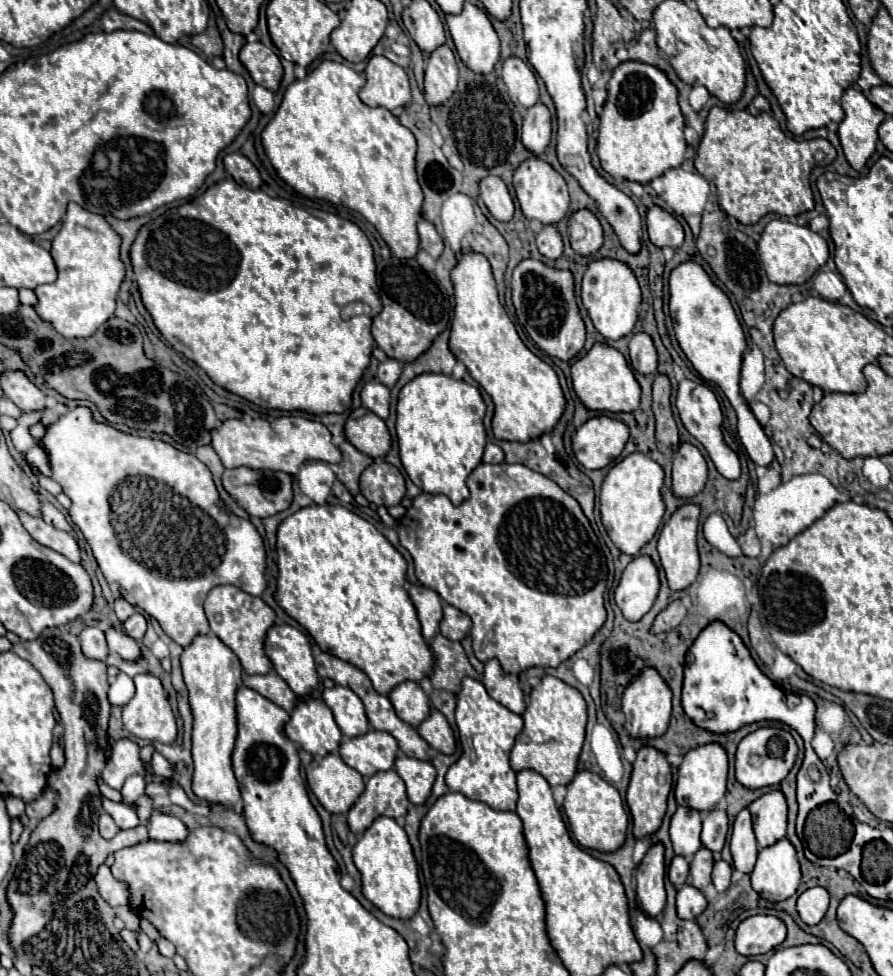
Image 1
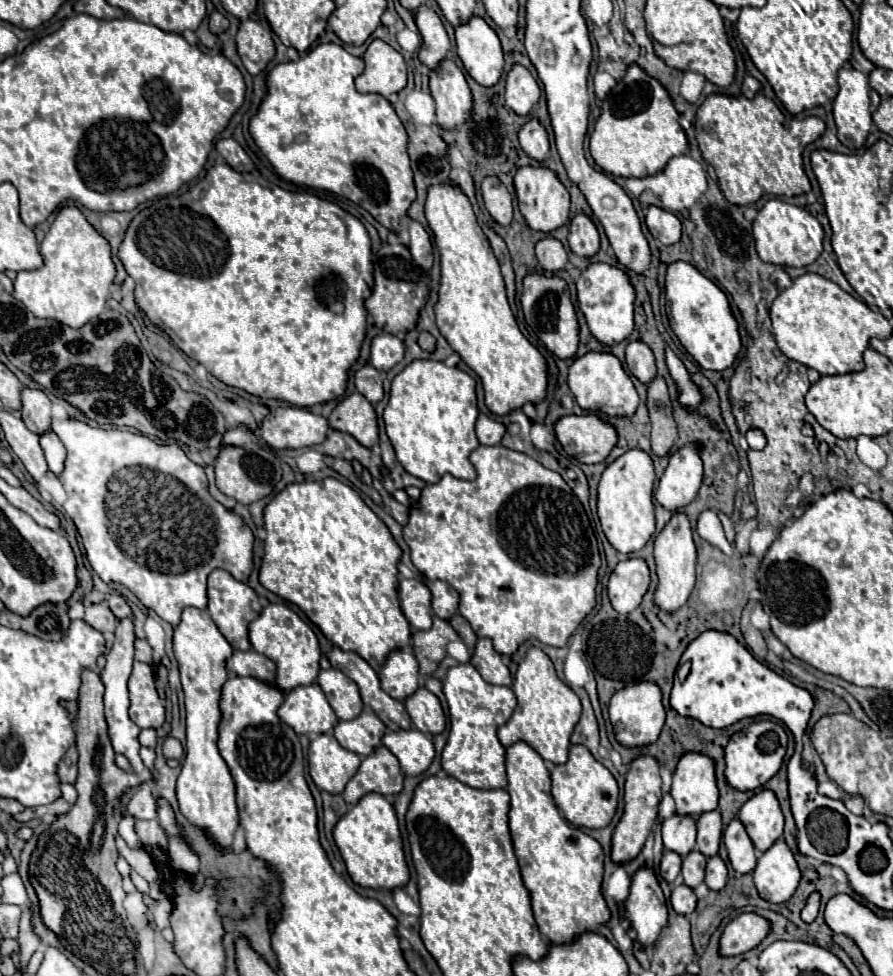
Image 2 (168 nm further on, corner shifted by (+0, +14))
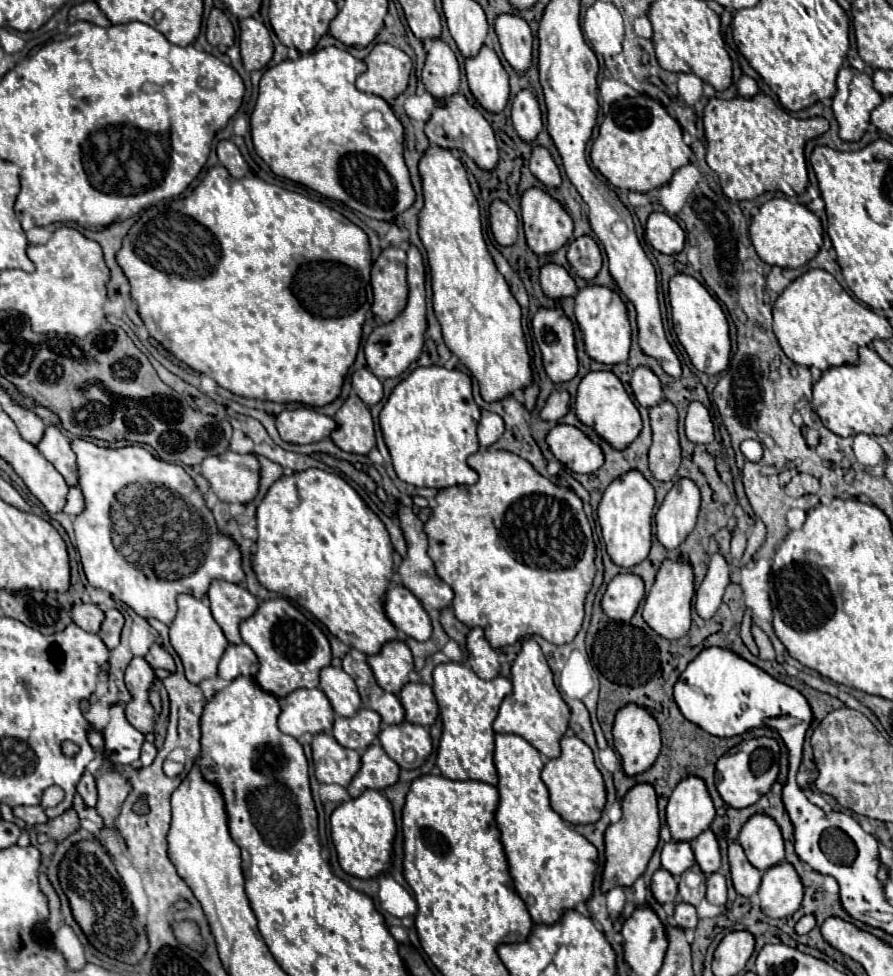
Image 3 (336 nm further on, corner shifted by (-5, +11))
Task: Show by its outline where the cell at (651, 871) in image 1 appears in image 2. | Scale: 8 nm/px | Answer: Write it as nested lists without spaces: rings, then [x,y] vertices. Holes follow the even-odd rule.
[[[642,867],[634,875],[630,895],[624,901],[624,913],[630,927],[636,931],[636,941],[644,949],[654,947],[668,921],[668,911],[658,879],[650,869]]]

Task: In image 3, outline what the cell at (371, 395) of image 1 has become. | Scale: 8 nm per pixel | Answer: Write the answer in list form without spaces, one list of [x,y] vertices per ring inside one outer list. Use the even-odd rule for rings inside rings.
[[[361,368],[361,370],[353,372],[351,384],[353,384],[353,390],[357,392],[357,396],[367,406],[375,406],[383,398],[383,386],[381,386],[379,378],[369,368]]]

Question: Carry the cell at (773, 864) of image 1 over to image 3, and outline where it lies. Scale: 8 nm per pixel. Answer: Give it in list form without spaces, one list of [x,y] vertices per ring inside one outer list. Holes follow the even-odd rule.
[[[787,860],[775,864],[763,872],[763,880],[757,892],[761,900],[761,910],[771,918],[791,916],[803,900],[803,882],[793,864]]]

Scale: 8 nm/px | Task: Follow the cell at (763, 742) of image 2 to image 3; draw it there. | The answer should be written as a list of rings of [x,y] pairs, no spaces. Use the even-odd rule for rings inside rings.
[[[759,736],[751,740],[743,740],[741,744],[727,750],[715,768],[715,782],[721,798],[733,808],[745,808],[755,804],[763,794],[771,790],[779,776],[779,742],[769,736]]]

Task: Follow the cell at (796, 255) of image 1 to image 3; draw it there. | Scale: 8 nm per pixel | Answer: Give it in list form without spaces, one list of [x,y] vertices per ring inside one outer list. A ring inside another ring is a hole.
[[[773,198],[759,208],[759,214],[751,222],[751,242],[759,258],[767,264],[781,268],[799,268],[813,260],[823,244],[821,220],[803,204],[793,204],[785,198]]]

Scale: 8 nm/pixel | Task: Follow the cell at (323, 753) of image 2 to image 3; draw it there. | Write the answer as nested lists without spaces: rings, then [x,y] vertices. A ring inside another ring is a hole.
[[[317,734],[311,742],[315,776],[323,784],[349,786],[361,768],[361,754],[343,748],[331,734]]]

